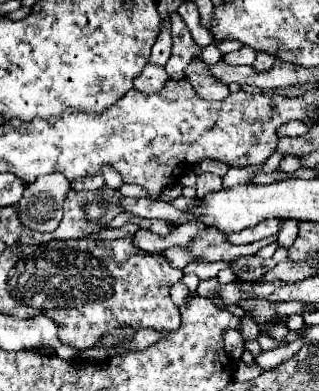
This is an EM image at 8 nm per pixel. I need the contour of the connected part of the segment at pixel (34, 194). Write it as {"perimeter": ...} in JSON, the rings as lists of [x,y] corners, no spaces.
{"perimeter":[[[62,174],[40,176],[38,182],[28,184],[18,202],[18,216],[22,224],[38,232],[54,232],[60,222],[60,186],[70,184]]]}

